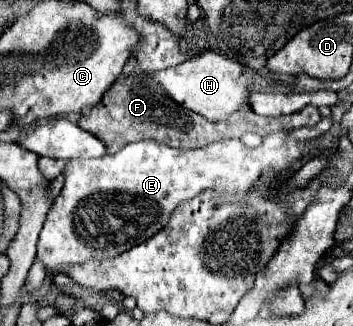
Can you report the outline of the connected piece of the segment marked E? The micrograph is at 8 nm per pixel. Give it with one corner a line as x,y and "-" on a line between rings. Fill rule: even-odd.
281,129
281,131
269,133
267,137
263,137
263,143
261,143
259,147
255,147
255,149
251,149
251,147
243,145
239,139
215,141
215,143
211,143
211,145
203,147
203,149
191,149
191,151
173,149
173,147
167,147
167,145
163,145
163,143
143,139
143,141
137,141
137,143
129,143
129,145
125,145
125,147
123,147
121,151
117,151
115,155
105,155
105,157
99,157
99,159
73,159
73,161
69,161
69,163
67,163
67,167
65,167
65,171
63,171
65,187
63,187
61,195
55,199
53,207
49,209
47,219
45,219
45,225
43,225
43,229
41,229
39,243
37,243
37,259
39,259
39,261
43,261
47,269
59,269
59,267
65,267
65,265
77,265
77,263
83,263
83,261
89,261
89,259
99,259
99,255
103,255
103,257
115,257
115,255
119,255
119,253
129,251
133,245
143,243
143,239
149,239
151,235
159,233
159,231
167,225
167,221
169,221
171,213
177,209
177,205
181,205
183,201
193,199
197,193
203,193
205,189
213,189
213,191
217,191
217,193
221,193
221,195
231,195
231,197
243,195
243,193
247,193
247,191
251,191
251,189
257,189
257,185
261,185
261,183
263,183
263,185
269,185
273,179
277,179
277,175
281,175
281,173
285,173
285,171
295,169
295,167
297,167
303,159
307,159
307,157
313,157
313,155
317,155
317,153
321,153
321,151
331,149
331,143
333,143
333,135
331,135
331,133
321,135
321,137
317,137
317,139
311,139
311,141
299,141
299,139
293,139
293,137
289,137
289,133
291,133
289,129

